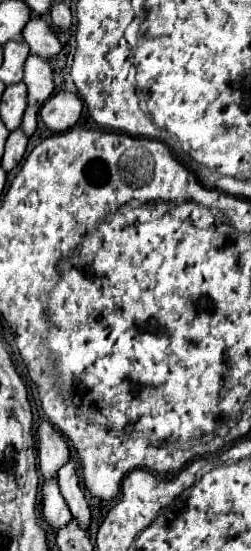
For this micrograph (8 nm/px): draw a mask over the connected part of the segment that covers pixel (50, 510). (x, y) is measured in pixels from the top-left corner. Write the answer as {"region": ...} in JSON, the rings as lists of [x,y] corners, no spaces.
{"region":[[[50,480],[50,482],[44,482],[44,488],[42,488],[42,520],[44,524],[58,532],[60,528],[64,528],[64,524],[68,524],[68,520],[72,520],[72,514],[58,490],[58,482]]]}

